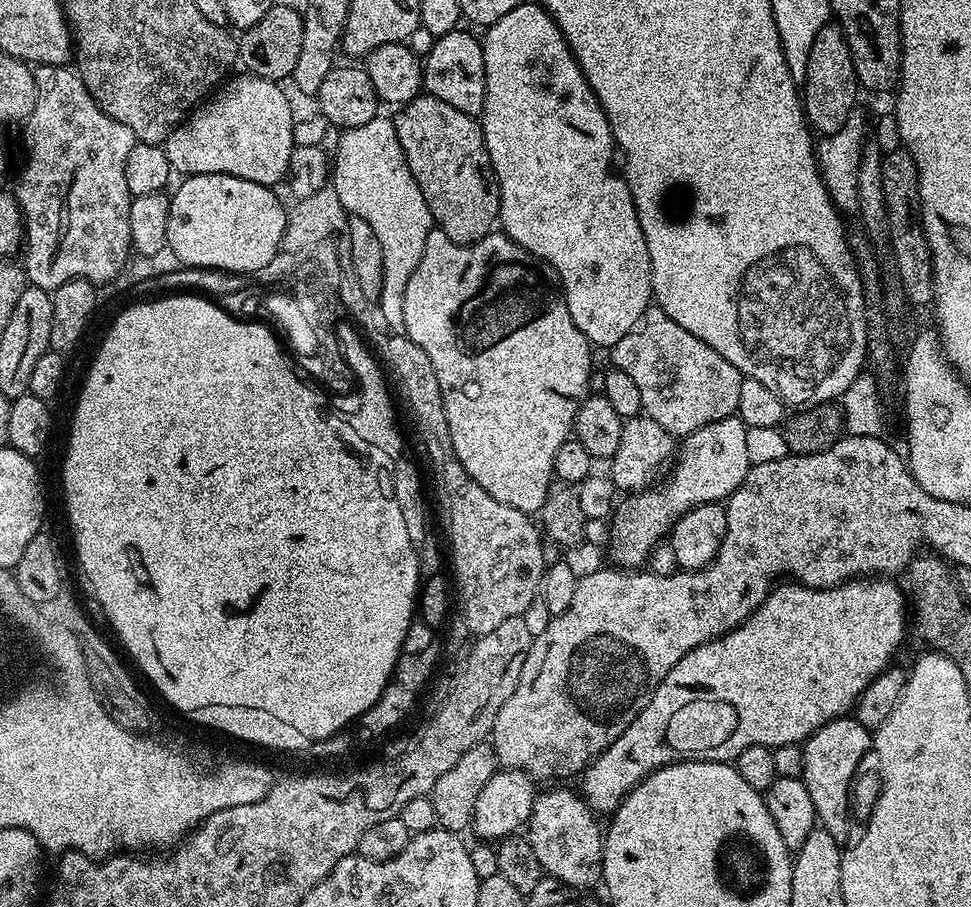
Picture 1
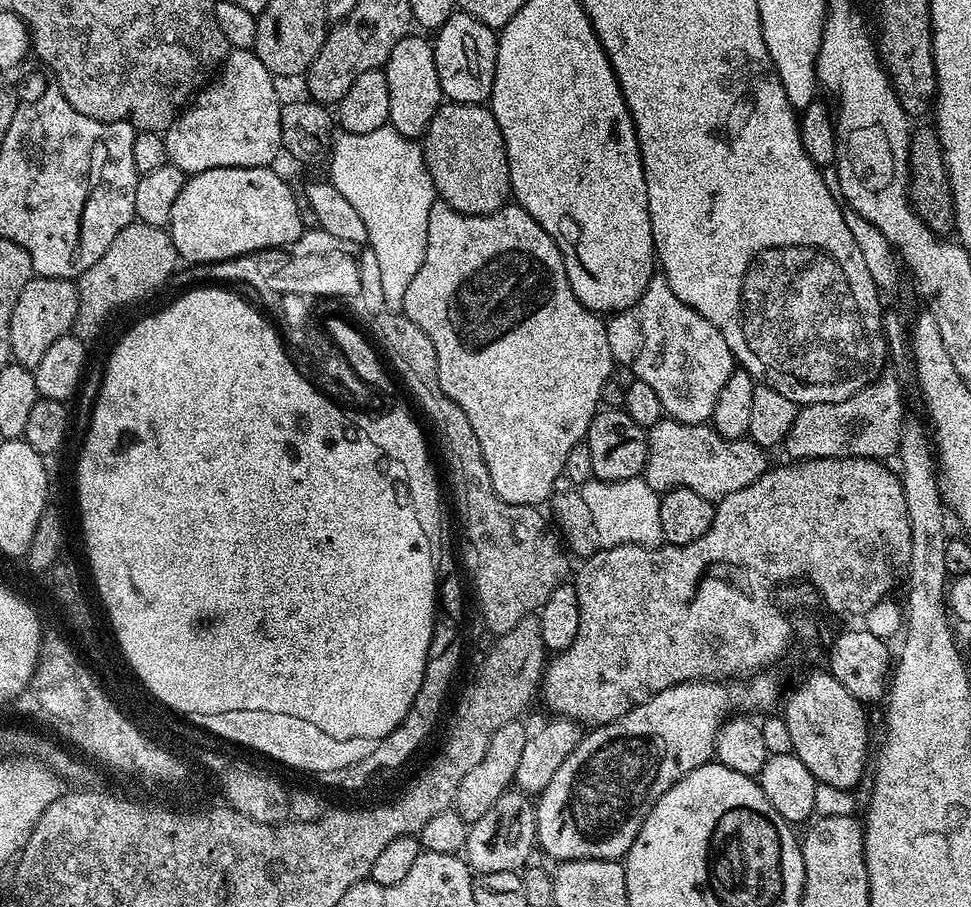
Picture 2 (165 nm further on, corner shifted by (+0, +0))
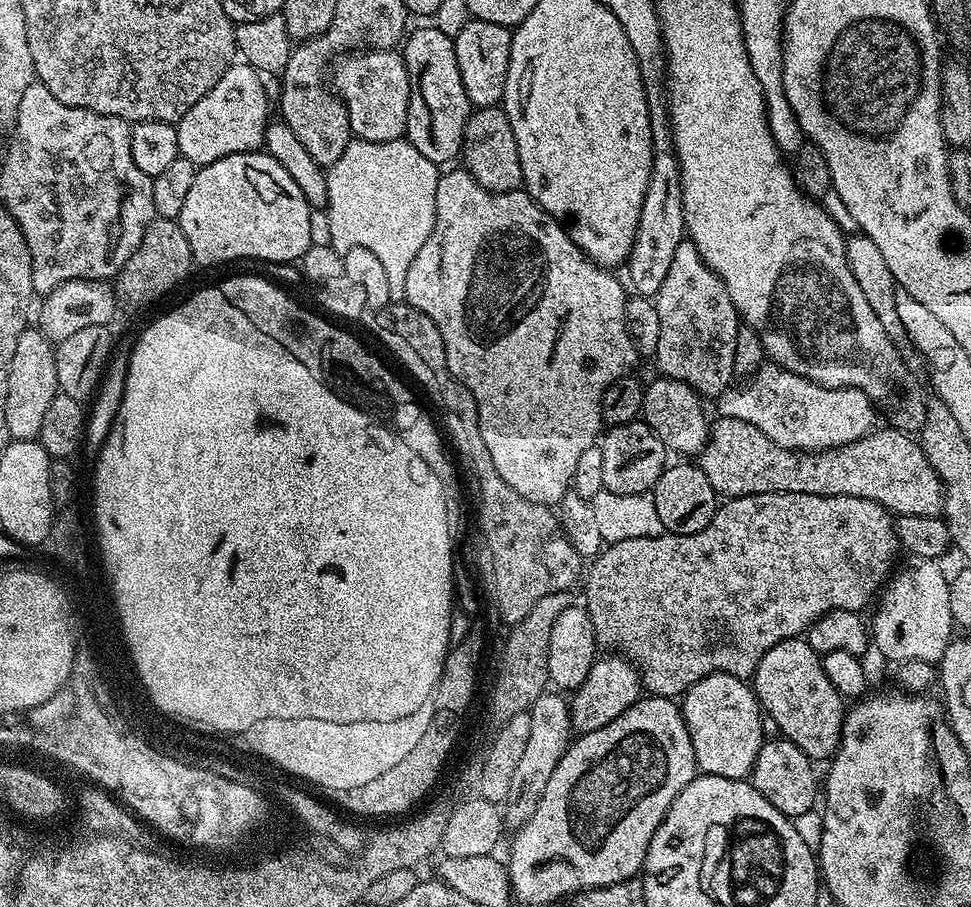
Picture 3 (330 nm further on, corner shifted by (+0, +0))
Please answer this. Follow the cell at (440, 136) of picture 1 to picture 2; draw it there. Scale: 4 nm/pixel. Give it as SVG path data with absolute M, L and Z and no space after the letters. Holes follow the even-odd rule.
M441 103L440 109L434 114L430 126L422 137L424 161L436 188L439 199L445 200L450 207L469 216L489 216L492 212L509 203L512 196L510 182L510 166L506 146L502 138L502 130L498 130L498 122L494 118L491 107L484 104Z

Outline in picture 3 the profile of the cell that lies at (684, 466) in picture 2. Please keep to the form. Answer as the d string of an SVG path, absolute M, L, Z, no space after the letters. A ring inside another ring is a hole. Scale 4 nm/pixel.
M720 416L711 421L708 440L698 453L698 463L706 478L710 478L710 486L714 486L714 490L724 498L771 492L801 492L819 496L866 498L870 502L878 502L897 517L940 516L944 510L944 483L940 481L934 466L930 466L919 439L891 426L883 427L877 427L841 448L827 448L824 452L798 452L794 448L778 446L778 442L770 442L770 438L766 438L758 426L742 422L742 418Z

